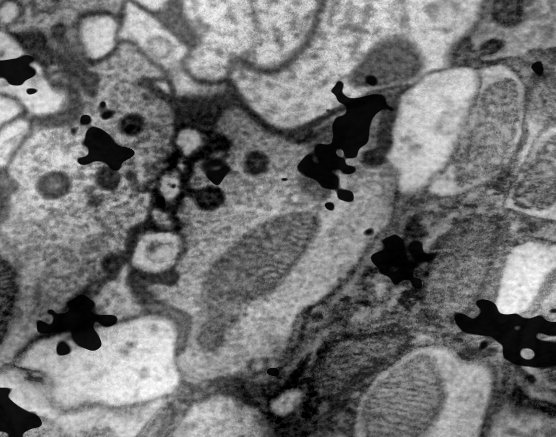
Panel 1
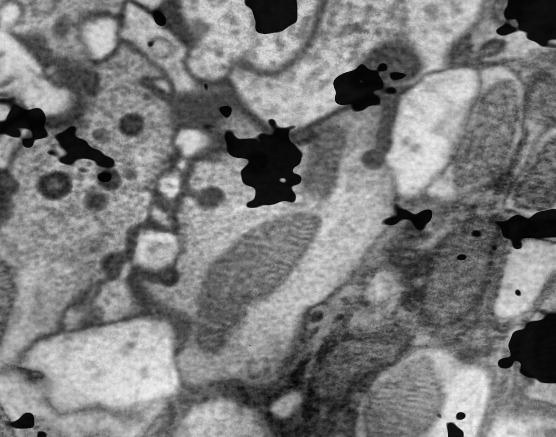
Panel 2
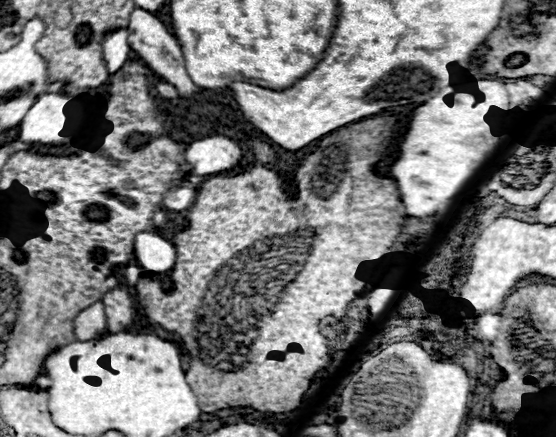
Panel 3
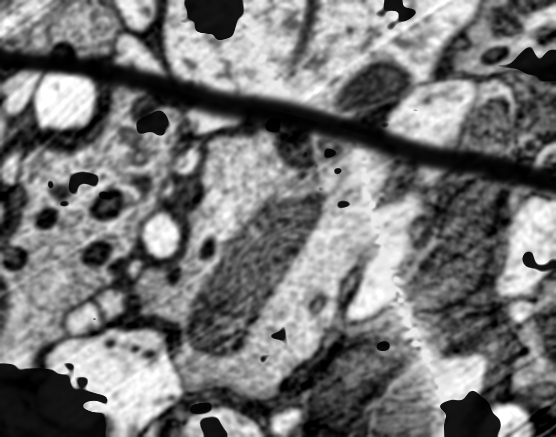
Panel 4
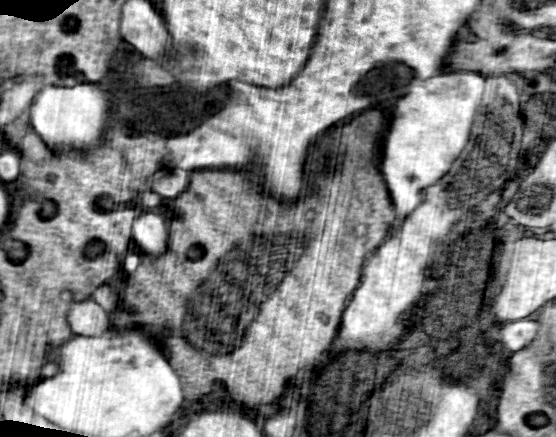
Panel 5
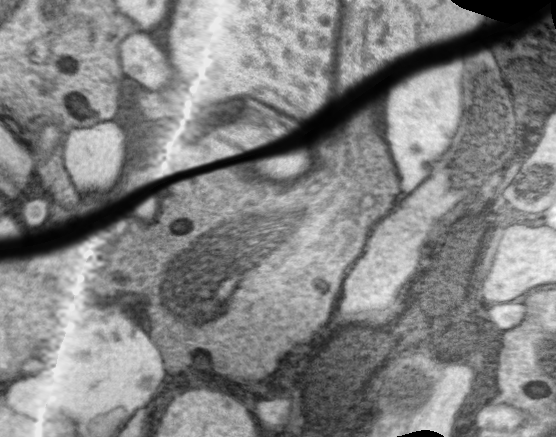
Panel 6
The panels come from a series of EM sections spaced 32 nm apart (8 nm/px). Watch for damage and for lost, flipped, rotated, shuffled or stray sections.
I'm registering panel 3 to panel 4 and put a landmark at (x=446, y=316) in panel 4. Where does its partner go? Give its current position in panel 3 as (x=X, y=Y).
(x=423, y=327)

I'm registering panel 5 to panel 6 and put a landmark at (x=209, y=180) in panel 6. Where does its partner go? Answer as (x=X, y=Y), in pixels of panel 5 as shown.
(x=218, y=196)

